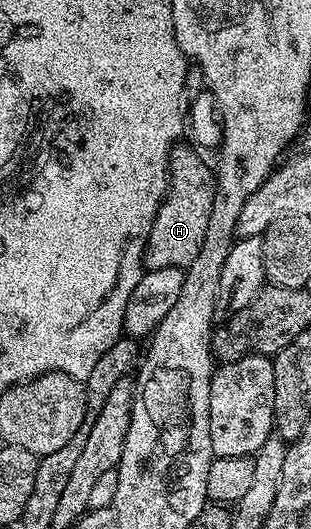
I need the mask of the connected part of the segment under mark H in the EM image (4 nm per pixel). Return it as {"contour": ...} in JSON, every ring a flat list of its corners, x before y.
{"contour":[[178,143,169,155,169,190,155,214,155,222,145,244,146,269,188,268,191,262,195,262,203,246,203,238,207,238,207,222,211,219,211,206,215,206,217,178,211,164,209,168,208,162,200,156,202,153,186,144]]}

